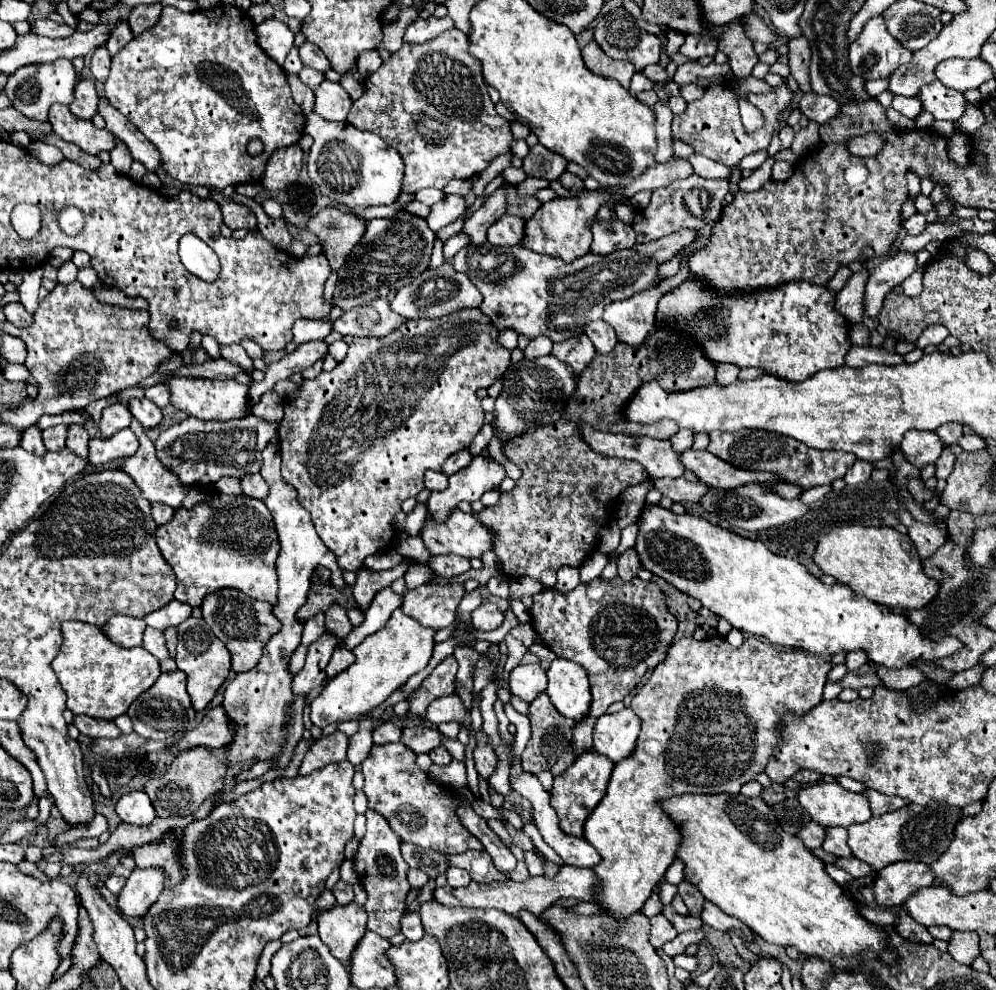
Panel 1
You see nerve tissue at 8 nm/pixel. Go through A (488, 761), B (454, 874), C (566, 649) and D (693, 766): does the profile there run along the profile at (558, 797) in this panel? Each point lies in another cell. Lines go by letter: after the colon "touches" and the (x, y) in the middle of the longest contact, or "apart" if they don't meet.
A: apart
B: apart
C: touches (584, 752)
D: touches (598, 802)

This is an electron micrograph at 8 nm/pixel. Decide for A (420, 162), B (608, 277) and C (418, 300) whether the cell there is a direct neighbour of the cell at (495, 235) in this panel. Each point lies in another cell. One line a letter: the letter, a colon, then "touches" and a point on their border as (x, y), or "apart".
A: apart
B: touches (511, 246)
C: apart

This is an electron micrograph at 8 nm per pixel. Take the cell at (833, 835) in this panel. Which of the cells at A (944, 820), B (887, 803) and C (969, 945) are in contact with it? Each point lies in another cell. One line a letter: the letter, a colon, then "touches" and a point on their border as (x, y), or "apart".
A: touches (847, 843)
B: apart
C: apart

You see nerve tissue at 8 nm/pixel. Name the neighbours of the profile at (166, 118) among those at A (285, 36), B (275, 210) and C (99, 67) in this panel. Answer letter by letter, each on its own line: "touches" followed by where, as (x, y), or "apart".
A: touches (263, 51)
B: apart
C: touches (109, 69)

